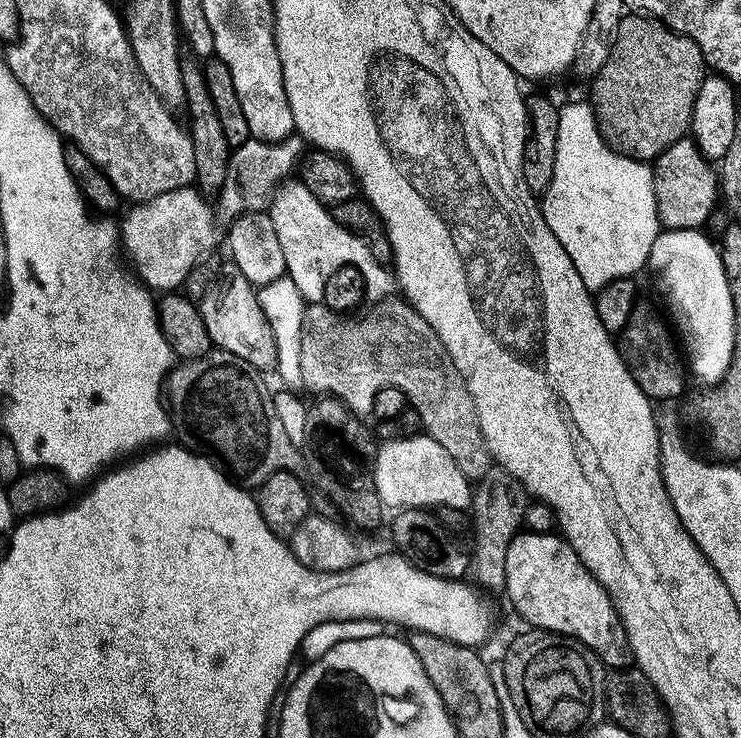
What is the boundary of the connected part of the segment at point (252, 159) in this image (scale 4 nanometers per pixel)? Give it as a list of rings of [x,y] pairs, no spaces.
[[[296,134],[276,144],[250,138],[241,148],[231,149],[231,156],[226,166],[225,182],[218,193],[221,214],[228,216],[227,218],[239,218],[245,212],[264,212],[271,205],[277,187],[291,177],[288,175],[291,174],[292,167],[294,172],[305,152],[305,141]]]

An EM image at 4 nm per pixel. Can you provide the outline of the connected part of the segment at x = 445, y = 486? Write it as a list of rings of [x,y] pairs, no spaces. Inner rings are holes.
[[[419,435],[404,436],[401,440],[388,440],[385,444],[383,441],[377,447],[374,471],[376,474],[376,489],[381,501],[387,507],[389,504],[392,510],[403,510],[405,508],[424,510],[432,506],[428,504],[445,504],[448,508],[467,509],[471,505],[474,495],[474,488],[468,477],[462,474],[462,470],[454,462],[454,458],[450,458],[450,454],[446,454],[446,450],[442,450],[442,446],[433,436]]]

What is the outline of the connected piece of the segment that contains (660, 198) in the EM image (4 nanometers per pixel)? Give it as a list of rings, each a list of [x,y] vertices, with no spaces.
[[[685,138],[674,142],[662,155],[651,161],[654,198],[658,218],[665,229],[686,230],[705,227],[718,200],[718,172],[698,150],[695,140]]]

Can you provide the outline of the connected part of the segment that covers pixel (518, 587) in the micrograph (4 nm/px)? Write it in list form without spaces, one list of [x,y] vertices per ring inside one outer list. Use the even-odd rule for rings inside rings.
[[[521,531],[510,542],[510,550],[506,550],[506,596],[512,599],[516,612],[522,619],[536,630],[543,630],[561,636],[570,636],[585,644],[600,663],[612,670],[624,670],[630,664],[628,635],[616,607],[608,592],[592,577],[592,572],[578,558],[578,554],[569,546],[568,541],[560,534],[547,532]]]

